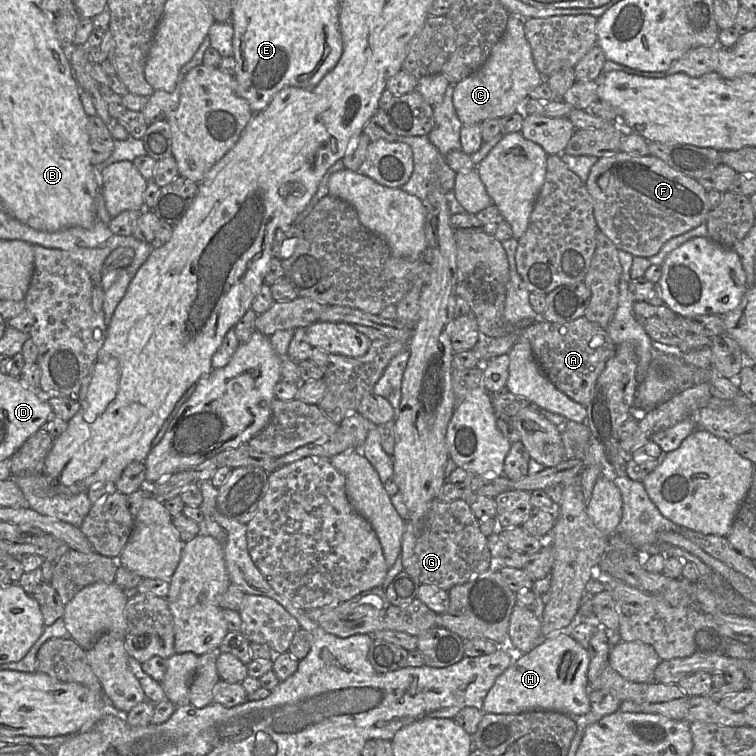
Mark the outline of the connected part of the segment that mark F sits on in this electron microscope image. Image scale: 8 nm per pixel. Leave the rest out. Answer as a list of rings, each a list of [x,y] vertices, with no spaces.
[[[618,152],[601,157],[591,168],[585,186],[592,201],[593,216],[598,229],[618,250],[626,251],[633,256],[649,258],[656,255],[671,238],[705,223],[711,210],[707,191],[695,178],[676,171],[661,159],[651,155],[633,156]]]

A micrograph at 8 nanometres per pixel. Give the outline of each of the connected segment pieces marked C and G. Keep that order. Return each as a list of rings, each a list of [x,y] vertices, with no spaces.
[[[510,15],[503,37],[487,61],[473,74],[454,85],[453,105],[463,125],[481,124],[514,114],[518,104],[529,97],[539,84],[546,82],[535,66],[532,50],[525,35],[524,20]]]
[[[436,498],[421,519],[406,521],[400,557],[403,570],[417,578],[421,584],[437,586],[446,591],[487,571],[491,566],[492,558],[487,537],[480,531],[477,518],[471,511],[470,504],[461,498],[449,502]]]

